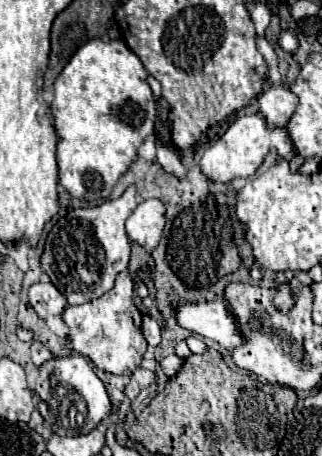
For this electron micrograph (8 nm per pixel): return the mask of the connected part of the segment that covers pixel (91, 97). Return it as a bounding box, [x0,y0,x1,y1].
[50,39,156,203]

